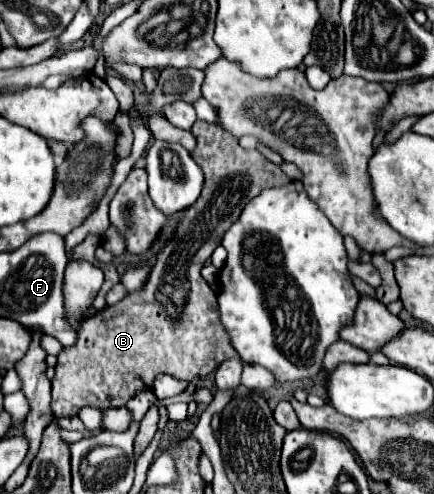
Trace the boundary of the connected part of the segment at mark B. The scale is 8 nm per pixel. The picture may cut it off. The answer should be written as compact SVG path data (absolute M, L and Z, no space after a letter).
M197 120L191 132L197 140L197 146L193 150L193 160L199 162L205 174L203 192L197 198L197 202L185 210L185 216L181 218L175 238L159 252L157 262L153 270L149 272L149 278L141 286L141 290L131 292L119 304L109 306L97 316L83 320L79 328L77 344L71 348L65 348L57 356L55 375L51 380L51 408L55 418L77 416L77 412L83 406L95 406L100 409L125 406L127 400L131 400L135 394L143 390L151 390L153 378L157 374L169 374L173 378L191 382L195 376L203 378L209 372L213 372L223 360L237 356L237 352L233 350L229 342L229 334L225 332L219 318L217 294L203 280L201 266L211 258L213 250L221 244L223 234L239 218L247 202L251 202L265 188L285 186L289 182L289 176L283 174L277 164L271 164L269 160L265 160L257 150L241 148L237 138L225 132L217 124L207 124L203 120Z

